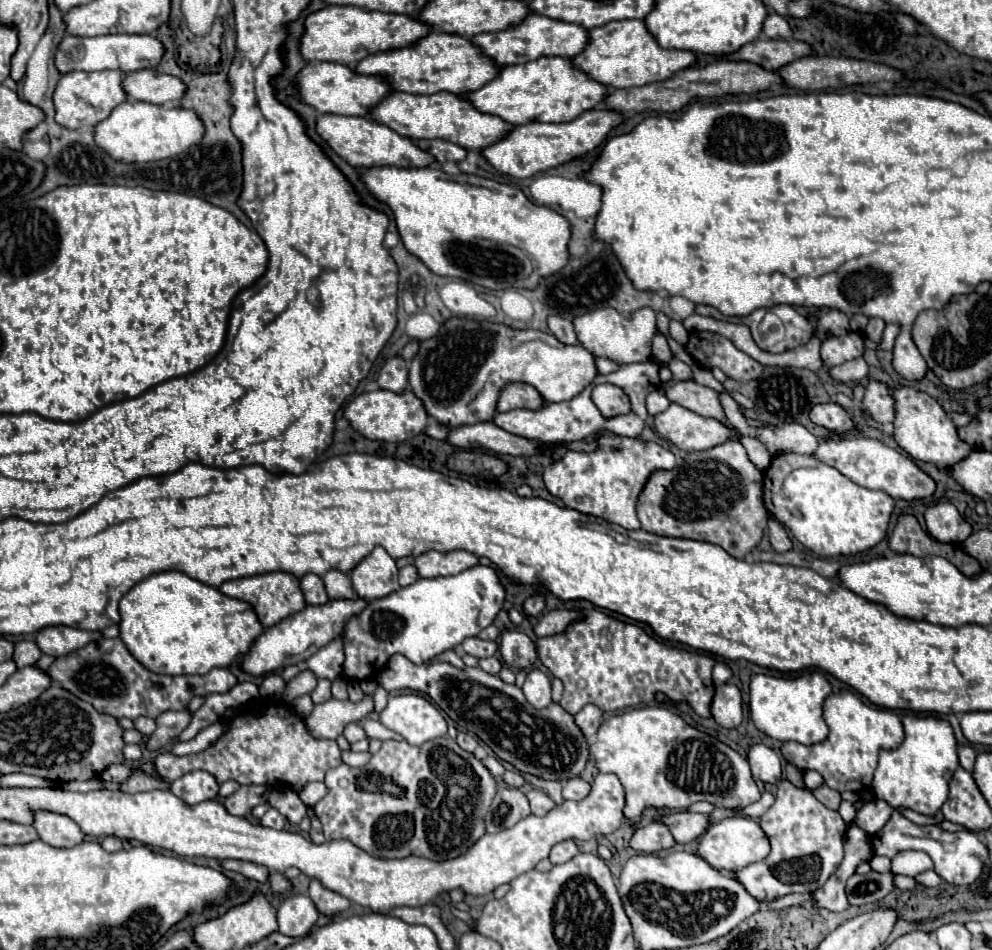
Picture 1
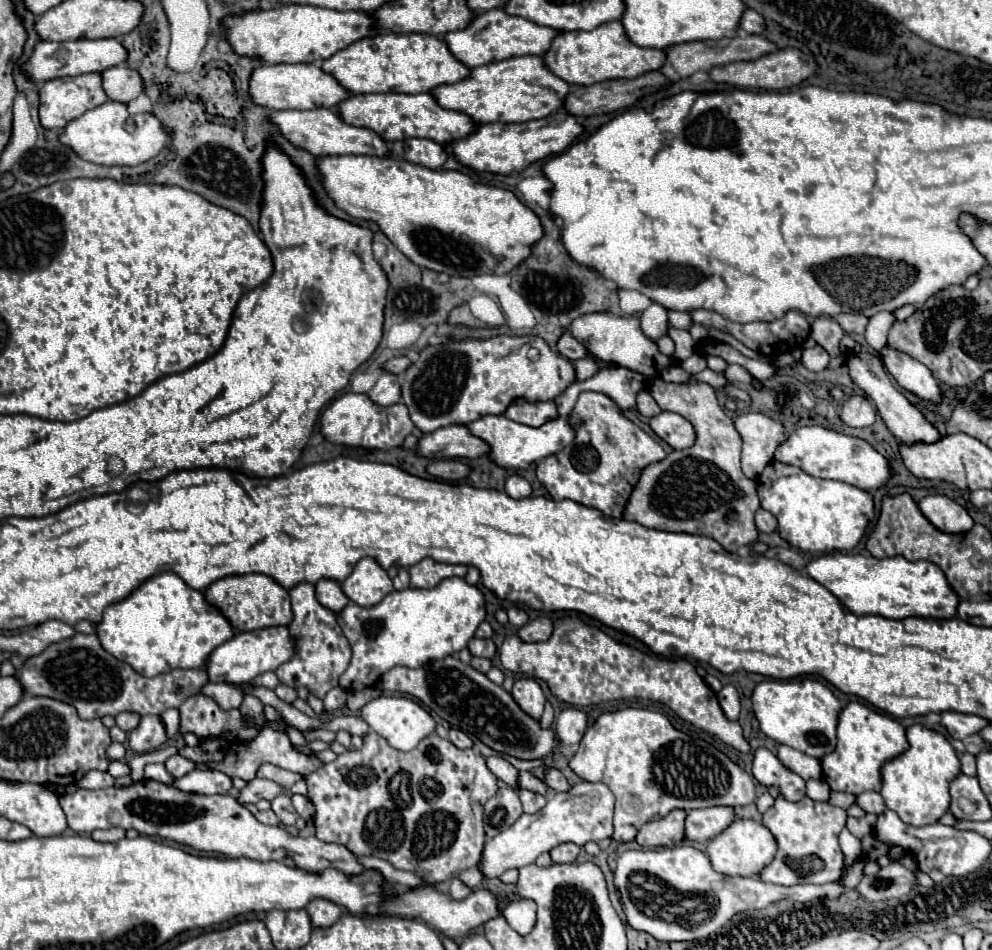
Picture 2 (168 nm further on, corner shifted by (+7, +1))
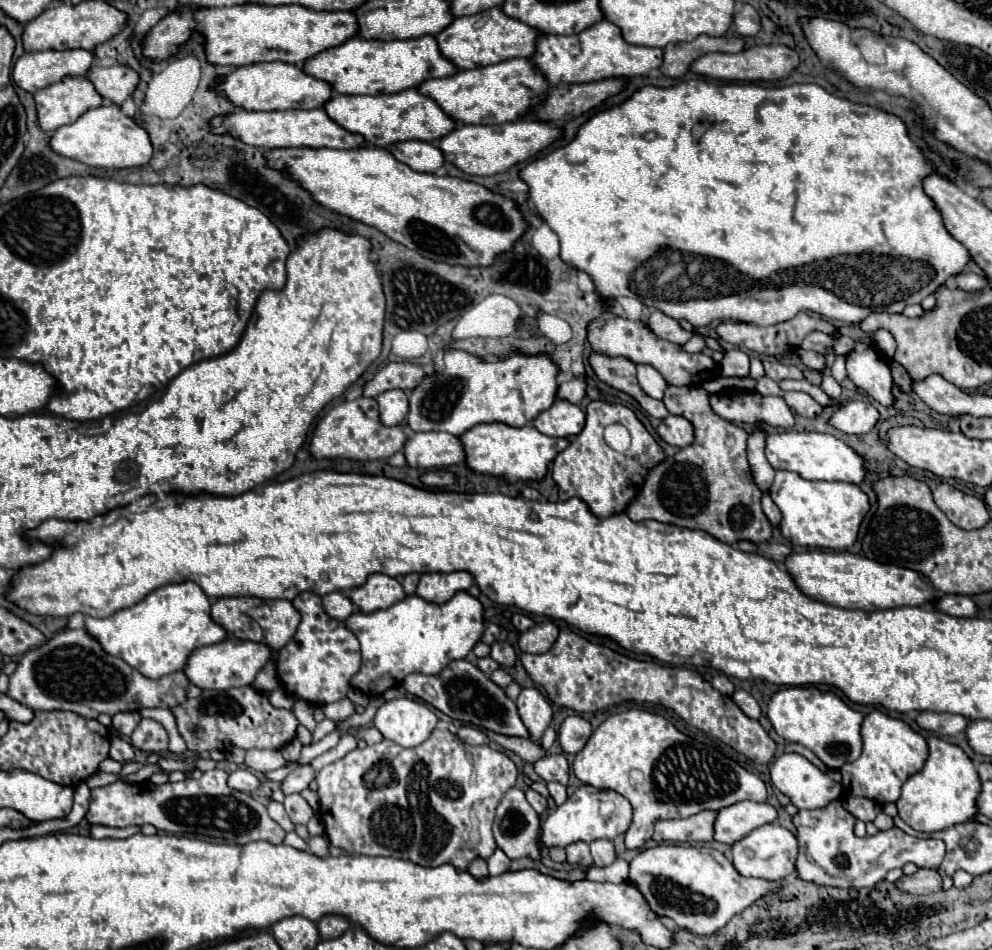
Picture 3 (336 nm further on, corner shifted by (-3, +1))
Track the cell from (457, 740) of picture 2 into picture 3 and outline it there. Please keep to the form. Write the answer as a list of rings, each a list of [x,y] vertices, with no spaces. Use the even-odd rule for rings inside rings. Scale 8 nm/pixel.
[[[461,725],[457,735],[463,743],[469,743],[469,745],[487,745],[489,743],[489,737],[471,725]]]

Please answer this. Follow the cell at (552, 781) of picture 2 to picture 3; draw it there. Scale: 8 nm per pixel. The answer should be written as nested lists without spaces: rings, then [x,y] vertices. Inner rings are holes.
[[[545,755],[533,763],[533,769],[547,783],[559,781],[559,783],[567,785],[567,781],[569,781],[569,763],[567,763],[565,755]]]

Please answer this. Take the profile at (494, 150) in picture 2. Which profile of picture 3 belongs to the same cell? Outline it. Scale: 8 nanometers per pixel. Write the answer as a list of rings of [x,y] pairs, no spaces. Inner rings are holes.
[[[521,117],[503,125],[459,125],[451,133],[439,139],[443,155],[453,157],[453,165],[471,175],[495,175],[507,171],[511,165],[535,157],[541,149],[551,145],[561,135],[559,129],[549,127],[543,121],[529,121]]]

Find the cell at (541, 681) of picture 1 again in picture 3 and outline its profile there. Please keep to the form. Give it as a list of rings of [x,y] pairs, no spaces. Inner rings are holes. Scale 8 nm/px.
[[[523,689],[515,703],[521,721],[529,731],[529,739],[537,743],[543,737],[545,729],[551,725],[551,717],[553,717],[551,703],[537,689]]]

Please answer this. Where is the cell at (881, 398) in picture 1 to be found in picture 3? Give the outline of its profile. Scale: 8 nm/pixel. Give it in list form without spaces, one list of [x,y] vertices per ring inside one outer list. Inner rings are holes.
[[[849,401],[841,405],[829,419],[829,425],[849,435],[865,435],[869,433],[879,419],[877,409],[865,401]]]

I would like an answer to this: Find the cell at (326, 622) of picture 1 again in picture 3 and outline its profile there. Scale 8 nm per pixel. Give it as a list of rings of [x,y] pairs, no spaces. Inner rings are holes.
[[[227,637],[221,643],[207,645],[203,649],[195,649],[191,657],[187,659],[187,665],[183,667],[185,677],[201,687],[201,689],[229,689],[229,687],[243,687],[243,685],[253,685],[257,673],[263,669],[263,665],[273,657],[273,651],[263,645],[263,643],[253,643],[253,641],[241,641],[235,637]]]

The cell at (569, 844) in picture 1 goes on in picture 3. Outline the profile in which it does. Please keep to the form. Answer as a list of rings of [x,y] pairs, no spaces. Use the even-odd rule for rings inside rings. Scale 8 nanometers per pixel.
[[[577,841],[577,843],[571,843],[567,849],[567,863],[569,865],[593,865],[593,859],[591,859],[591,853],[589,853],[589,845],[583,843],[583,841]]]

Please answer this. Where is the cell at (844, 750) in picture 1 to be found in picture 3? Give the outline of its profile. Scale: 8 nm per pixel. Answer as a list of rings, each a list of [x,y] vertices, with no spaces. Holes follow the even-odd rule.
[[[871,711],[861,727],[863,735],[863,753],[857,761],[841,767],[843,789],[847,795],[867,797],[875,803],[895,803],[901,795],[903,783],[923,769],[929,747],[921,733],[913,731],[905,721],[893,719],[881,711]]]

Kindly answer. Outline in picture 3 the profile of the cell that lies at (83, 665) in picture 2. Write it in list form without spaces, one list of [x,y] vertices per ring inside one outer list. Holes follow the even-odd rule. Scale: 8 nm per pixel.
[[[77,629],[77,631],[61,631],[55,637],[51,637],[45,645],[27,651],[17,663],[13,675],[9,675],[7,695],[35,711],[73,711],[85,719],[95,719],[99,713],[115,715],[119,711],[135,711],[145,707],[175,707],[187,699],[185,695],[187,685],[189,681],[181,671],[169,673],[161,679],[143,677],[139,671],[131,669],[123,659],[107,655],[101,649],[101,645],[85,633],[85,629]]]

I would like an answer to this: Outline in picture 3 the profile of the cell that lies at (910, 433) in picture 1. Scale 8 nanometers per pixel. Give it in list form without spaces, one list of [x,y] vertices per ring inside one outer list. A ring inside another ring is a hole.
[[[857,343],[847,355],[847,377],[863,391],[867,391],[873,399],[883,405],[893,403],[893,377],[887,365],[887,359],[879,355],[871,345]]]

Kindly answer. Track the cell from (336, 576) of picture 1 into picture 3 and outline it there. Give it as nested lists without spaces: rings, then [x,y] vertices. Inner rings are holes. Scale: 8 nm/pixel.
[[[333,591],[333,593],[323,595],[323,609],[329,617],[335,617],[337,621],[345,621],[353,613],[355,607],[349,601],[349,597],[345,597],[339,591]]]

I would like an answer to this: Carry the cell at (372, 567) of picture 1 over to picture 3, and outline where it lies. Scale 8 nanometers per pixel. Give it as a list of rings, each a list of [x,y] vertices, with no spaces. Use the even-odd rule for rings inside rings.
[[[383,573],[369,575],[367,583],[361,587],[355,587],[349,595],[349,599],[357,605],[361,613],[373,613],[379,609],[387,609],[393,603],[401,601],[403,597],[405,597],[405,591],[401,583]]]

